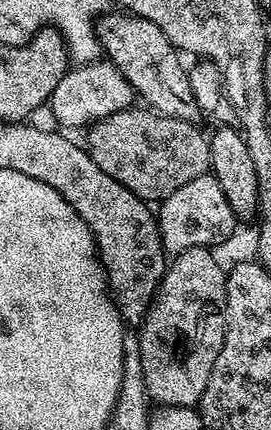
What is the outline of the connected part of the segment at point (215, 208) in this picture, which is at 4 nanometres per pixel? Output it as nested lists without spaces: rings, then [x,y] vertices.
[[[211,173],[195,177],[195,181],[187,181],[183,189],[175,189],[175,193],[160,200],[156,217],[161,244],[169,253],[180,253],[187,247],[216,248],[216,243],[225,243],[232,237],[233,226],[239,223],[223,188]]]

